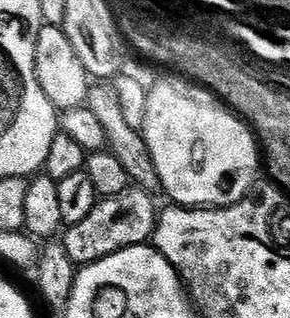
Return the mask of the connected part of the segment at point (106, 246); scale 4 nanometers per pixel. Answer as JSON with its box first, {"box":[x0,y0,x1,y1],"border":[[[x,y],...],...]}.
{"box":[61,188,158,266],"border":[[[128,188],[117,197],[100,199],[85,220],[64,231],[61,247],[76,266],[84,266],[103,259],[127,247],[144,245],[153,235],[158,218],[152,195]]]}

